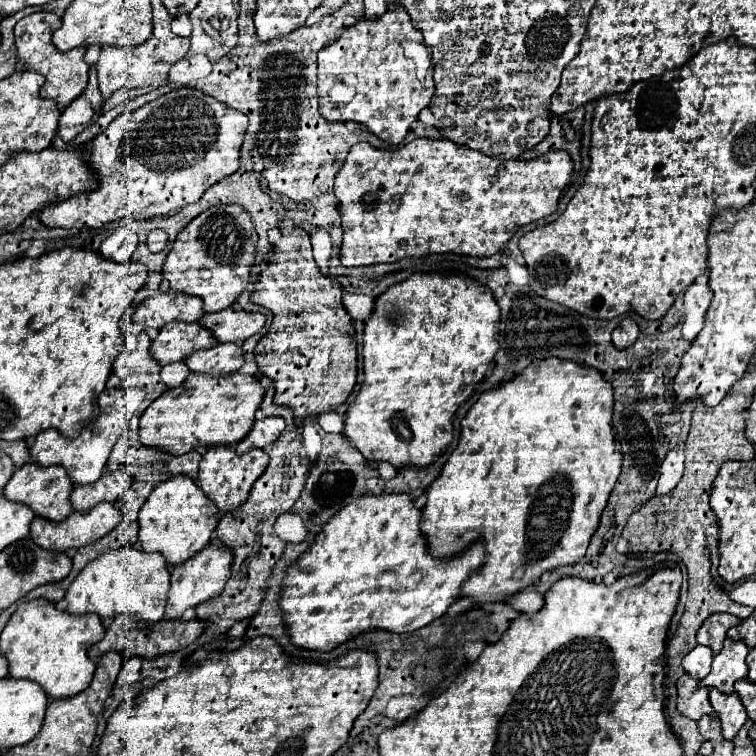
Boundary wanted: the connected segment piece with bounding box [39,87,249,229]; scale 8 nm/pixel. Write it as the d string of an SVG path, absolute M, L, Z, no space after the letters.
M191 87L173 89L171 93L139 107L137 111L117 115L109 127L87 145L91 149L91 153L87 153L87 161L91 161L91 167L99 173L101 187L97 191L77 193L75 197L43 207L39 219L47 227L95 229L119 219L167 217L171 211L195 203L209 185L239 169L239 149L243 145L247 125L249 121L243 113L231 107L227 109L225 103L211 95L203 95Z

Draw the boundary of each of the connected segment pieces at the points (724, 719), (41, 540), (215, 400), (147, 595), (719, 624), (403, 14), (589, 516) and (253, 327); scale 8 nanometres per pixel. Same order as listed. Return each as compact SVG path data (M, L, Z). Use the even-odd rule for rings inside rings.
M709 689L709 699L711 699L713 709L719 713L723 737L733 739L737 731L741 729L741 725L747 721L747 713L739 695L737 693L725 695L725 693L719 693L717 689Z
M103 501L103 503L99 503L87 511L75 511L63 521L51 521L45 517L35 517L31 521L31 539L35 543L39 543L43 549L51 549L51 551L79 549L79 547L93 543L93 541L101 539L103 535L107 535L119 521L121 521L121 511L117 509L117 503Z
M241 371L229 375L199 375L193 373L185 385L163 391L139 419L139 439L147 447L159 447L167 453L187 453L201 445L231 445L237 443L255 421L255 413L265 397L265 389L255 375Z
M137 547L107 549L73 579L65 593L67 611L75 615L97 613L101 619L131 613L141 621L155 623L163 617L169 593L169 567L161 553L147 553Z
M715 613L715 615L707 617L707 621L697 631L697 641L711 647L713 655L717 655L723 647L723 641L727 639L727 631L739 623L741 623L741 619L731 613Z
M395 5L395 9L387 9L377 19L359 19L355 25L345 27L341 37L323 47L319 51L319 111L329 121L357 121L363 123L371 133L381 137L383 141L391 145L399 145L407 131L411 129L411 123L417 119L419 111L429 105L431 97L435 93L435 83L421 83L415 75L415 61L431 61L431 52L425 45L417 45L413 41L423 41L421 33L413 27L409 13L403 5ZM335 87L343 87L349 95L345 101L333 101L331 91Z
M547 357L541 361L533 359L531 365L525 367L525 371L521 375L481 393L477 403L469 409L469 413L461 421L461 437L459 437L455 451L449 455L437 481L433 481L427 489L427 505L423 507L423 523L421 523L421 529L427 535L429 545L431 545L431 555L435 555L435 557L453 557L455 553L463 551L473 541L485 537L485 541L487 541L485 561L481 565L481 571L477 569L463 583L461 597L473 597L475 603L479 603L479 605L505 601L507 595L517 593L517 591L533 585L533 581L539 579L543 571L551 571L559 565L569 565L569 563L577 563L583 559L587 545L589 545L589 539L591 539L593 531L597 529L599 517L607 505L609 493L615 487L617 477L621 473L621 461L623 461L621 445L615 439L613 425L611 425L613 401L615 401L613 399L613 385L609 381L605 381L597 369L585 367L585 365L575 363L575 361L561 361L559 357Z
M227 307L217 313L207 313L201 317L201 323L213 331L219 343L243 343L251 335L259 333L267 317L263 313L249 313L243 309Z

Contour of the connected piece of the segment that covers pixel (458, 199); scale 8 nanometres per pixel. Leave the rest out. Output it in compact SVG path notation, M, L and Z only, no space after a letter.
M417 137L393 151L377 149L361 141L349 151L333 187L343 219L341 263L345 267L387 263L403 257L427 255L429 251L489 257L501 251L521 225L551 215L571 175L573 159L565 151L549 151L529 161L505 161L503 157L489 157L483 151L473 151L449 139Z

